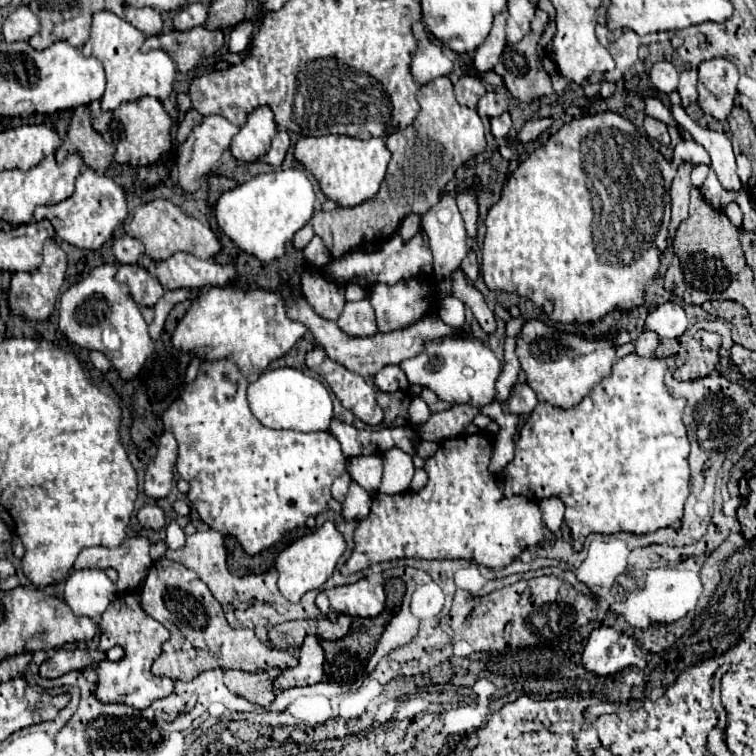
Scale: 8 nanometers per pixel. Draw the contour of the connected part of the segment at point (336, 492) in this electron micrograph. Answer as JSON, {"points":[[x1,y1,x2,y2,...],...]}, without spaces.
{"points":[[344,473,342,477,338,477,336,481,334,481,334,485,332,485,332,497,336,499,336,501,344,501,344,497,346,497,346,493,348,493,348,485,350,485,350,477,348,477,348,473]]}

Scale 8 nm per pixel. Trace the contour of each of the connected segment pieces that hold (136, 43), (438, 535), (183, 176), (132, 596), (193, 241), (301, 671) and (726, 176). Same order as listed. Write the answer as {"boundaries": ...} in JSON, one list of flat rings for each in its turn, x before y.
{"boundaries":[[[110,11,94,13,92,33,90,33,88,43,82,47,82,53,86,57,100,59,104,65,106,91,100,99,100,105,104,111,114,111,120,103,136,101,146,95,156,97,160,101,170,97,174,75,176,75,174,61,170,61,170,57,166,53,162,53,162,49,156,49,150,53,140,53,144,39,146,37,136,27,132,27,128,21,120,19,118,15,114,15]],[[468,435,456,439,444,439,438,451,424,461,424,471,428,473,428,485,418,491,404,491,396,495,374,493,372,509,366,519,360,521,354,533,352,557,340,569,342,575,352,575,364,571,368,565,414,557,414,559,466,559,490,569,502,569,510,565,524,549,538,545,544,539,544,519,536,501,528,497,506,499,492,473,488,471,492,455,492,439,488,435]],[[208,115,204,117,202,125,198,125,188,139,178,145,178,185,182,187,184,193,194,193,200,187,200,179,204,179,210,169,214,167,214,163,222,157,224,149,230,147,230,139,238,133,238,127,234,123,230,123,226,117,222,115]],[[116,593,114,601,108,605,104,615,98,621,100,643,98,649,110,649,120,645,124,649,124,659,120,661,100,661,94,671,98,675,96,683,96,699,102,703,124,703,134,709,146,709,154,699,168,697,174,689,172,679,152,675,151,667,154,659,162,653,162,643,170,639,168,629,154,621,140,607,138,593]],[[156,199,152,203,140,205,132,221,124,225,124,231,126,235,136,237,144,243,146,255,152,261,164,261,178,251,188,251,200,259,210,259,220,251,220,243,208,225,202,225,198,219,184,215,180,207,176,207,172,201,166,201,166,199]],[[308,635,300,647,298,665,284,669,280,677,274,679,274,689,290,689,302,685,314,685,324,675,324,649,320,647,318,637]],[[672,107,674,111,674,119,692,135,694,141,698,141,712,157,710,167,714,169,720,185,726,191,740,191,744,189,744,185,740,183,736,171,736,161,734,161,734,151,732,151,732,143,730,139,722,133,722,131,710,131,710,129,702,129,696,121,692,121,686,111,682,107]]]}

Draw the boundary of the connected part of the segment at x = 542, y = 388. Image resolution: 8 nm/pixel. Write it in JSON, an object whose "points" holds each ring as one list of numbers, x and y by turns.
{"points":[[526,321,516,339,516,357,522,371,526,373,526,383,538,395,538,401,558,405,562,409,574,407,590,389,610,373,616,357,614,339,582,339,570,333,558,333,556,329,544,325,542,321]]}

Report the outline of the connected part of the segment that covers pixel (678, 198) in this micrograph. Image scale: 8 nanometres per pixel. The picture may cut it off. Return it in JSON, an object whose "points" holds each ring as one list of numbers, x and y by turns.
{"points":[[682,163,678,167,678,173,674,177,672,183,672,221,670,221,670,239,674,237,678,225,682,223,682,219,688,213,688,199,690,199,690,173,692,173,692,165,690,163]]}

